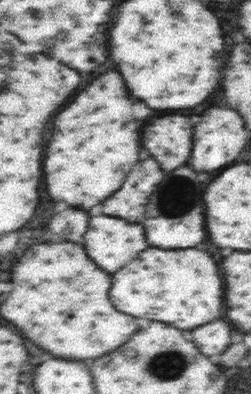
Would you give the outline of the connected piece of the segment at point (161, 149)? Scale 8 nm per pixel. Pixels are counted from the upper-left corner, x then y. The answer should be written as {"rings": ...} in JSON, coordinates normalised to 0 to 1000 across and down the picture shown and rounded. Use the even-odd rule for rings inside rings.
{"rings":[[[653,294],[606,305],[574,330],[574,376],[653,431],[701,431],[741,416],[765,386],[773,315],[741,294]]]}

